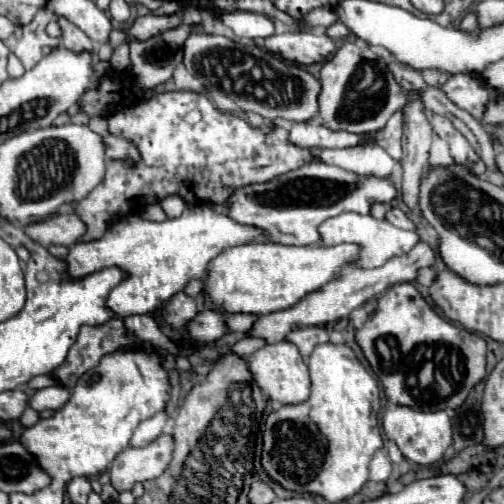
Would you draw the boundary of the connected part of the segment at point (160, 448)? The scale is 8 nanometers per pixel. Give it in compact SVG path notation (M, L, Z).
M163 434L143 448L123 450L113 460L109 470L113 488L117 492L125 492L131 490L135 482L145 482L161 476L167 464L171 462L171 448L173 448L171 436Z

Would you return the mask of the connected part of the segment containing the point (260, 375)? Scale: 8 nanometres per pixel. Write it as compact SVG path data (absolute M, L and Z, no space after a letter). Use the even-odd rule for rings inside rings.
M281 340L279 344L265 344L261 350L253 352L247 360L249 372L257 386L263 390L263 394L271 400L277 400L281 404L297 404L309 398L309 372L307 364L301 358L295 344Z

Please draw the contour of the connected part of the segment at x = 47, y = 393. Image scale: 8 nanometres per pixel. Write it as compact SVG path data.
M55 386L37 390L37 392L29 398L29 406L39 413L44 410L57 411L59 407L55 407Z

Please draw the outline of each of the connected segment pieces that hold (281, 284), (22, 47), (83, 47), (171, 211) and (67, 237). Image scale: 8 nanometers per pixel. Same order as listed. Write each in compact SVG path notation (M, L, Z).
M273 242L243 244L239 248L227 248L207 266L207 280L203 286L205 308L227 314L253 314L263 316L277 310L285 310L299 302L305 294L321 288L335 278L335 272L349 264L357 256L355 244L339 244L325 248L313 246L283 246Z
M43 8L35 14L35 18L27 26L23 26L23 36L19 38L17 46L13 48L13 54L17 58L21 58L25 70L31 70L43 58L45 44L53 44L53 40L45 34L45 26L53 18L57 18L57 16L51 10Z
M59 18L63 36L61 36L61 44L65 48L71 48L71 52L93 52L93 42L89 40L89 36L79 30L75 24L71 24L65 18Z
M167 196L163 202L161 202L161 206L163 206L163 210L165 210L165 214L169 216L169 218L177 218L183 210L185 210L185 200L181 198L181 196Z
M73 210L59 212L57 216L49 218L45 222L37 222L37 224L31 224L25 228L25 234L45 248L53 246L53 244L69 248L75 242L79 242L85 236L85 232L87 232L87 226Z

